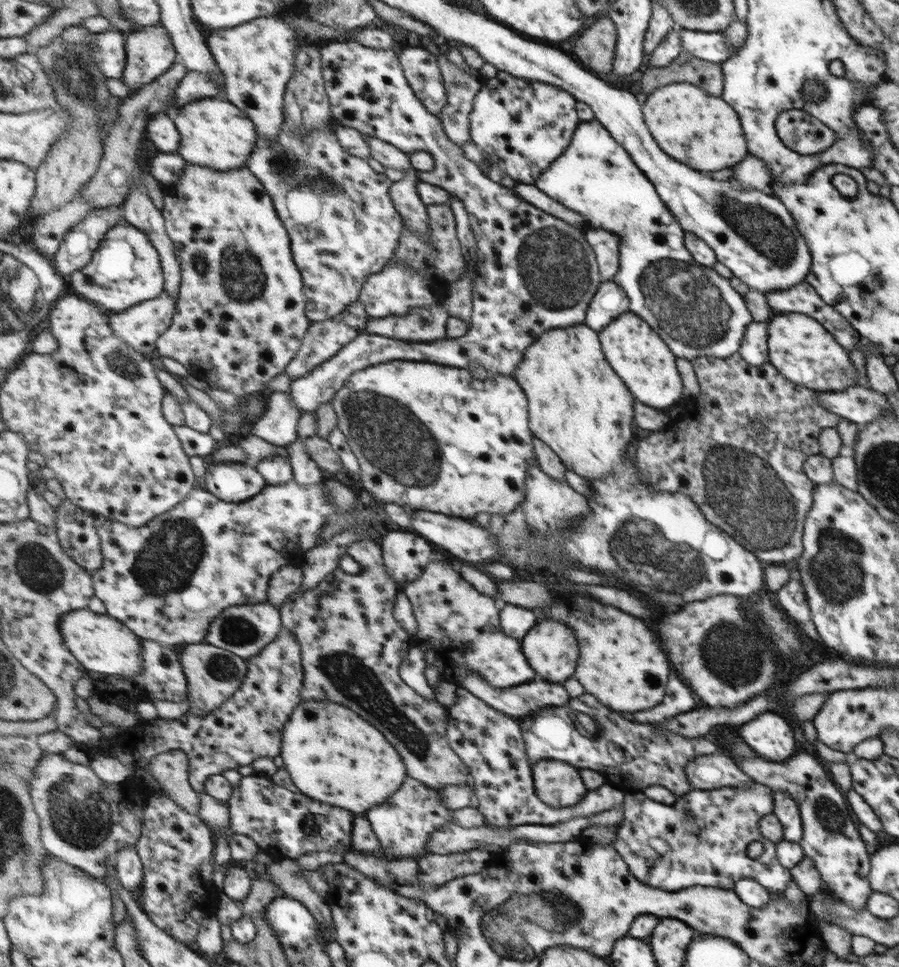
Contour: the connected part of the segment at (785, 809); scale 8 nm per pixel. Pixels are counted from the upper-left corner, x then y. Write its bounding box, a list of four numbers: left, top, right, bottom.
[773,792,802,842]

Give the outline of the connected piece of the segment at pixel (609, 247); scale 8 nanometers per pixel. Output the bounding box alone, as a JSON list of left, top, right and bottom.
[586,227,619,280]

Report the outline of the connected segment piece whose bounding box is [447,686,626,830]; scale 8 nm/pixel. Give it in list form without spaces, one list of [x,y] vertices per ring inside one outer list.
[[[459,686],[457,694],[457,703],[447,709],[448,736],[451,746],[473,772],[476,804],[485,815],[486,826],[493,826],[494,830],[508,830],[523,824],[554,825],[580,816],[599,814],[603,808],[619,808],[626,800],[625,792],[605,783],[603,790],[588,791],[587,800],[584,798],[579,808],[549,808],[536,792],[534,772],[530,757],[525,752],[526,740],[521,734],[520,722],[492,708],[469,689]]]

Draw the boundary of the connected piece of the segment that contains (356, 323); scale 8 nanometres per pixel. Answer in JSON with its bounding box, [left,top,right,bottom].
[285,301,368,380]

